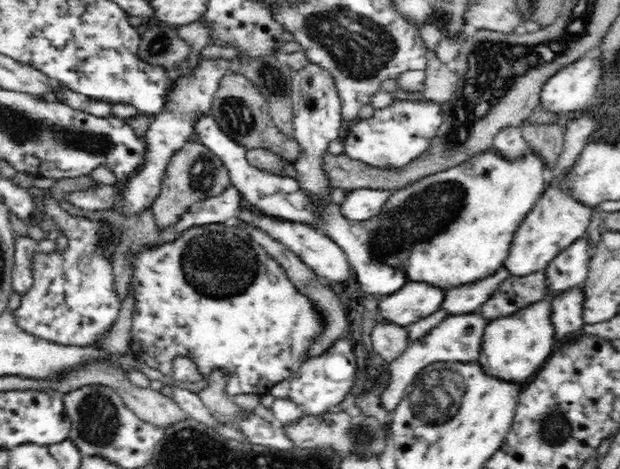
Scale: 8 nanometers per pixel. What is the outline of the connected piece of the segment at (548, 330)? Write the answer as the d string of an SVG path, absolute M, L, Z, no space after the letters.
M540 301L512 315L489 321L484 333L480 350L480 367L492 378L526 385L552 353L554 347L554 326L550 322L551 301Z

